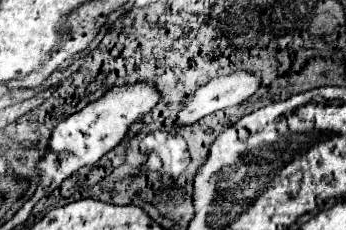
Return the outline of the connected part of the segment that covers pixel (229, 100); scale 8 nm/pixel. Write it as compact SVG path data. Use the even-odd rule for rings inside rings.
M243 69L233 71L229 75L213 77L207 85L195 91L193 99L181 109L177 123L179 125L197 123L199 119L203 119L213 111L235 107L245 99L249 99L259 87L261 79L255 73Z

